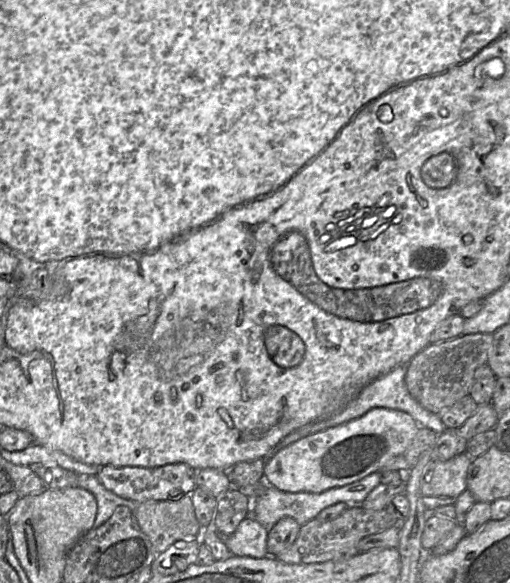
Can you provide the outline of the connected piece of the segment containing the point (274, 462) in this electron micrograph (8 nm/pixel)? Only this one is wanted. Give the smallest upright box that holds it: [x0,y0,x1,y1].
[264,407,420,493]

